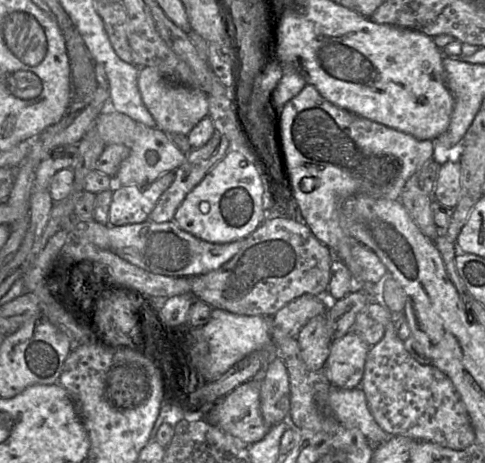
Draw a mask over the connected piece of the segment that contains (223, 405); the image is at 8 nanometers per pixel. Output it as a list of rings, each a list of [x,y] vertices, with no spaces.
[[[251,379],[208,406],[203,418],[239,442],[251,445],[270,430],[260,407],[261,381]]]

